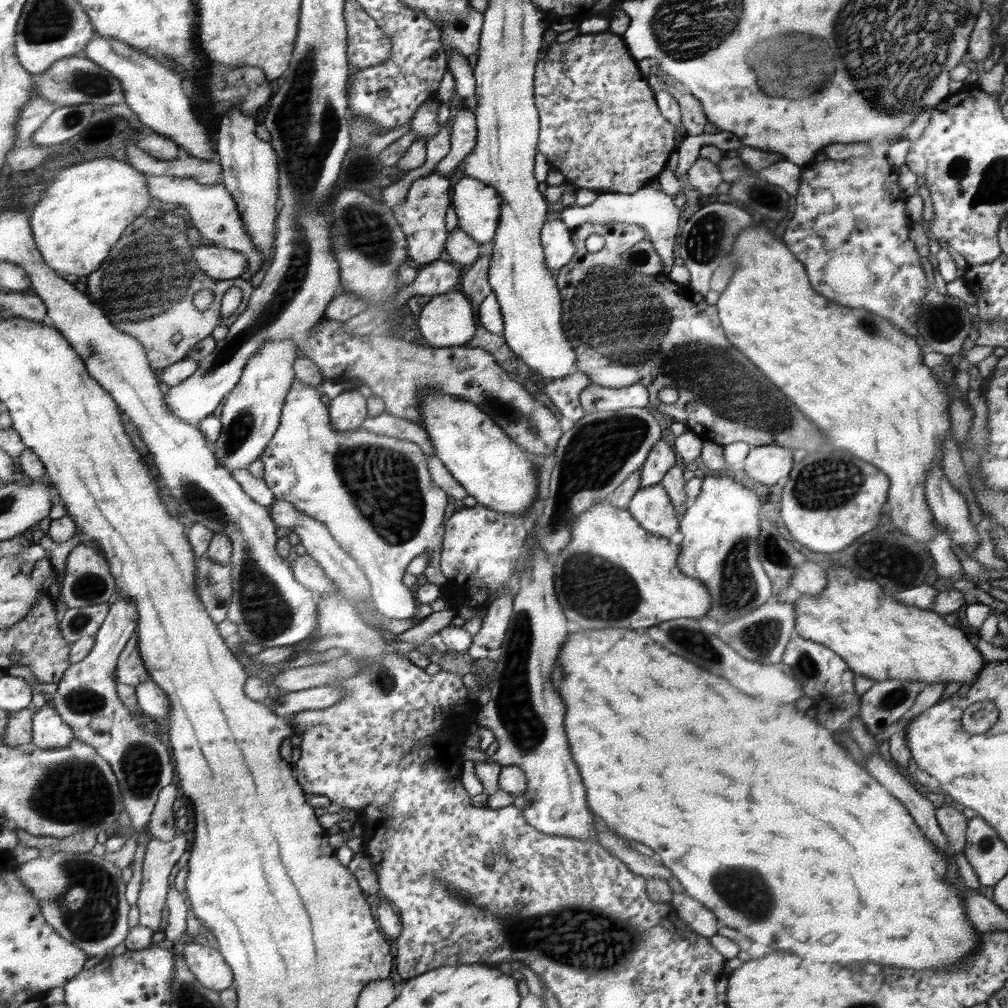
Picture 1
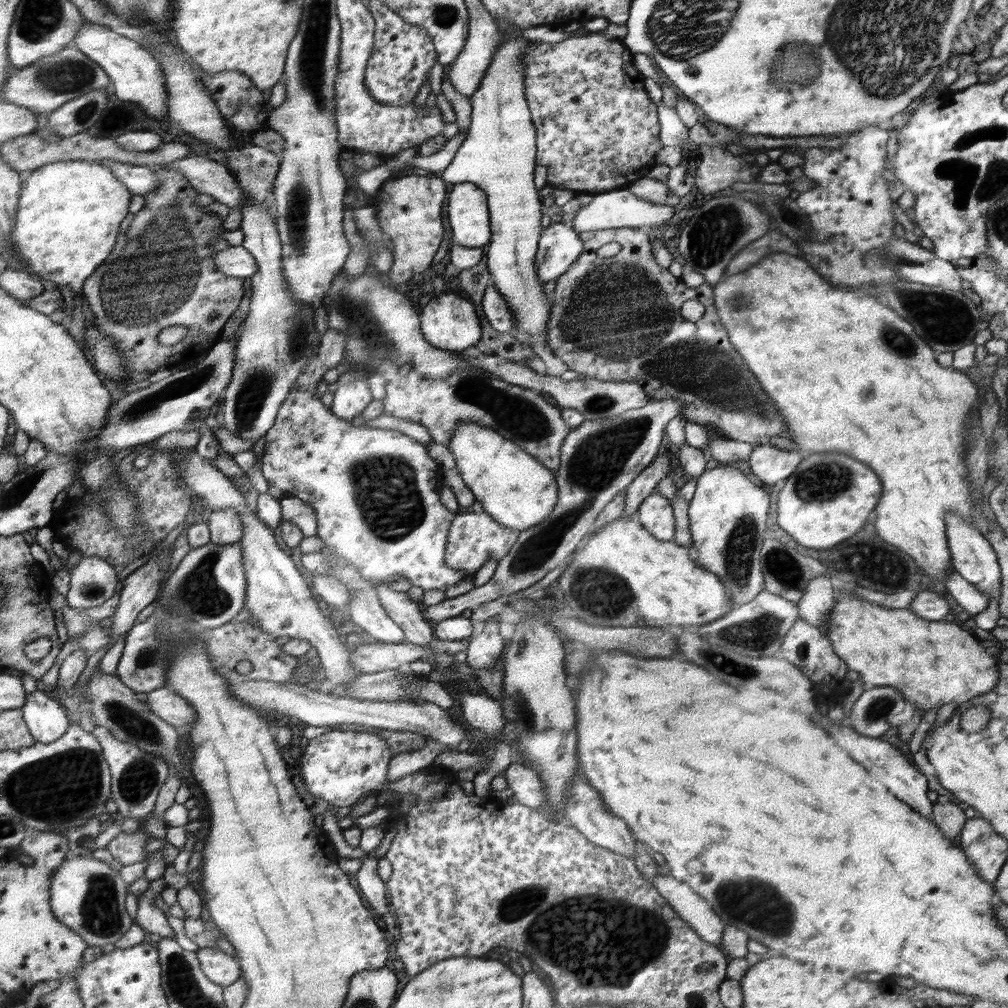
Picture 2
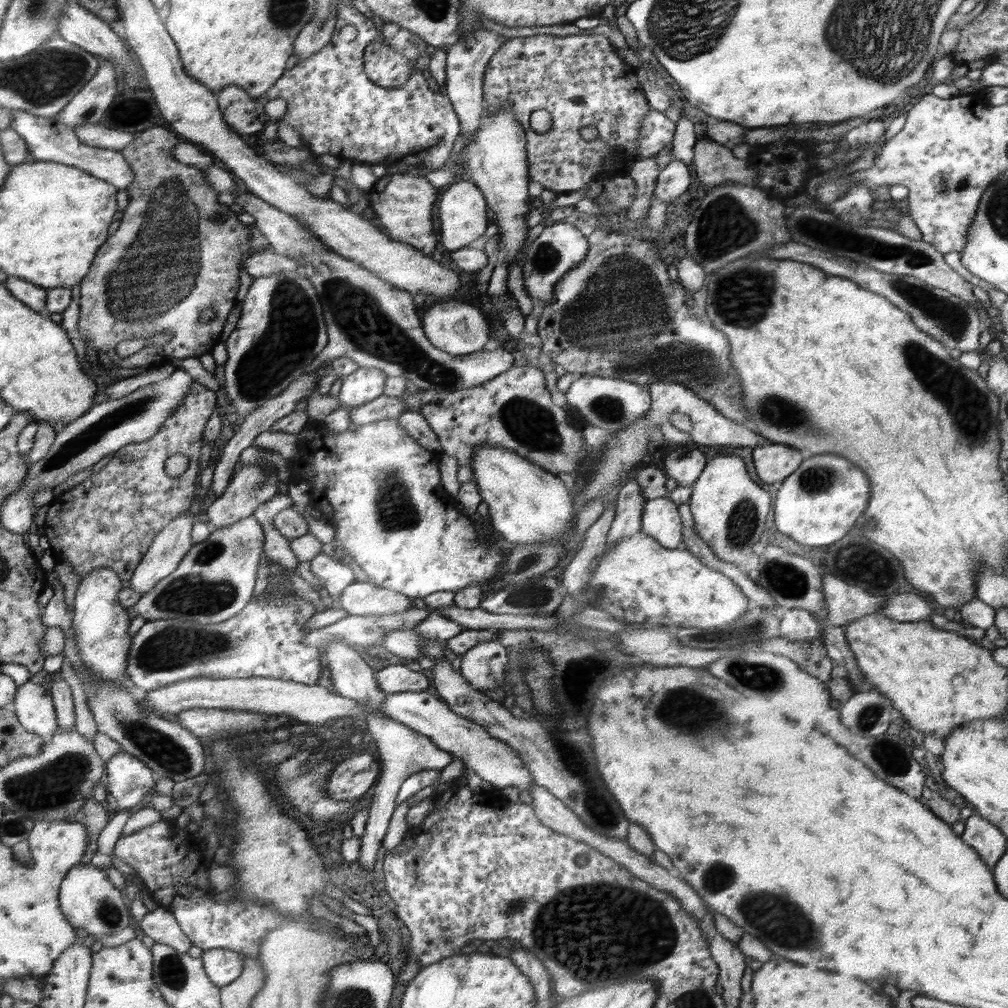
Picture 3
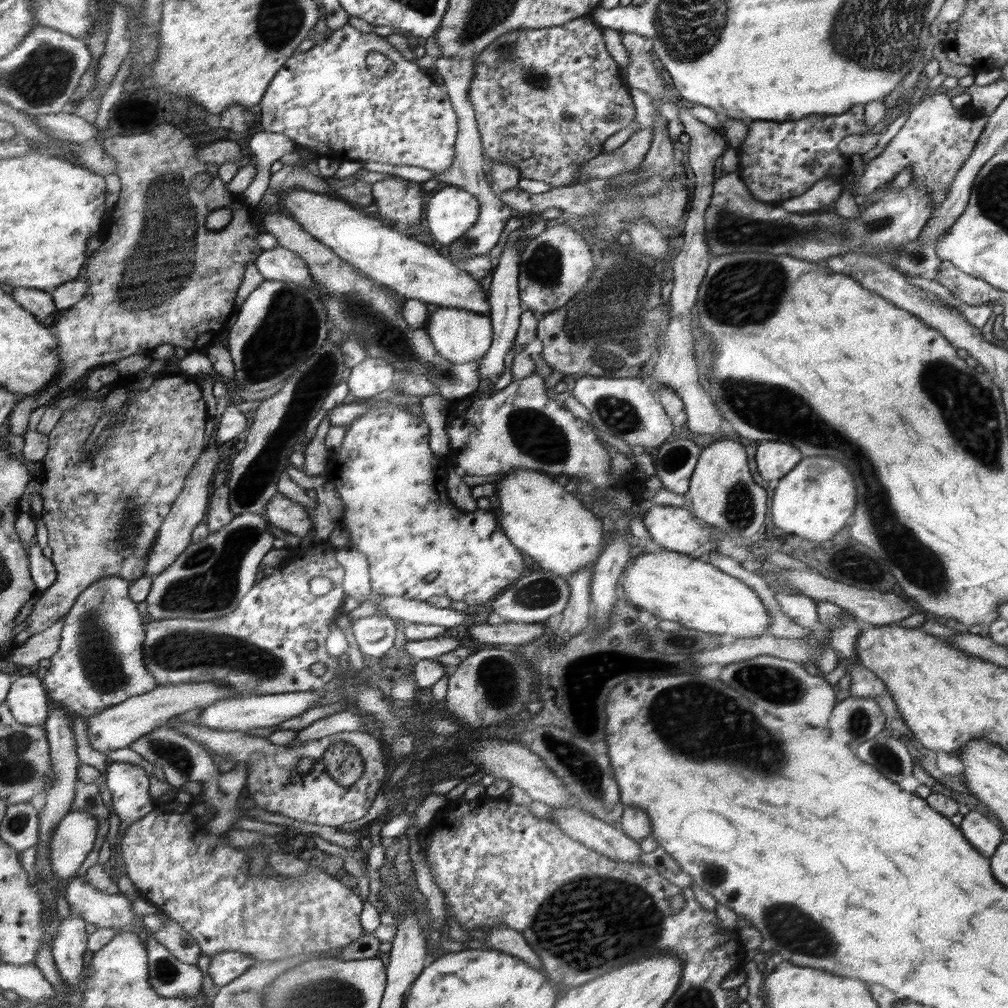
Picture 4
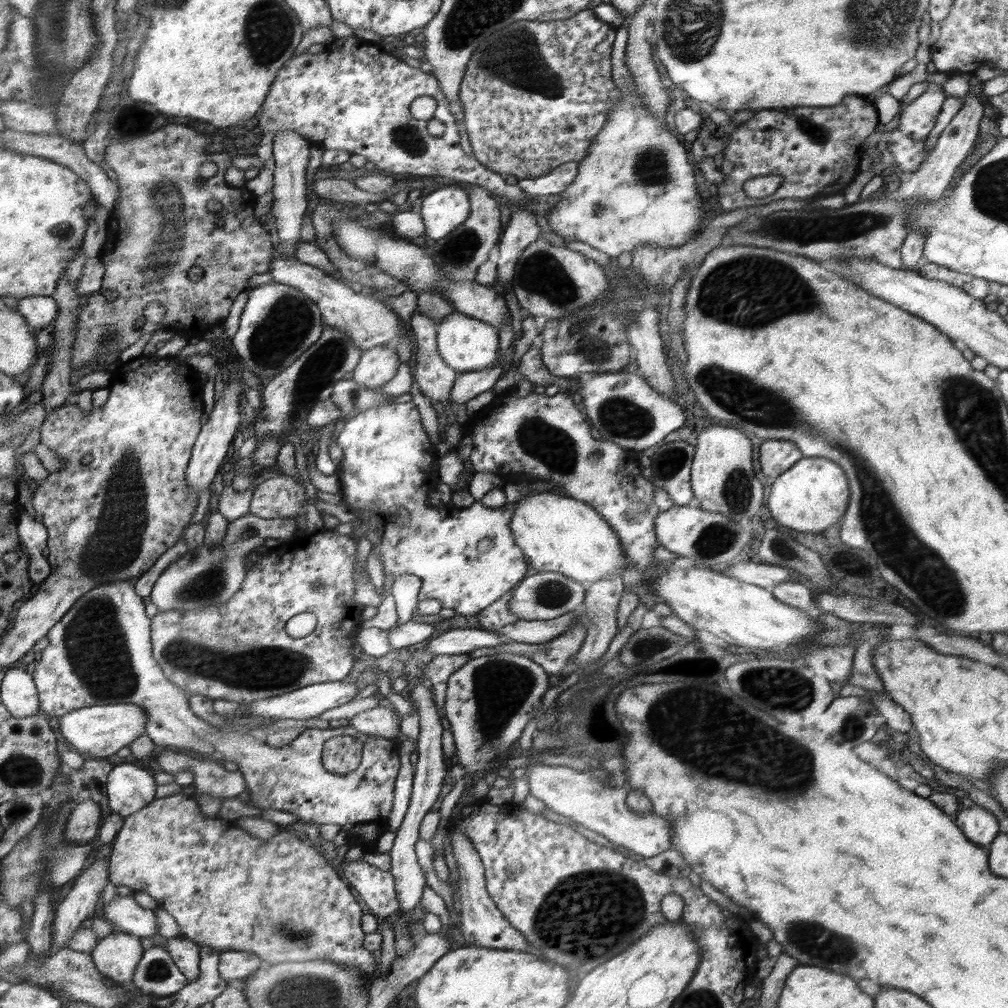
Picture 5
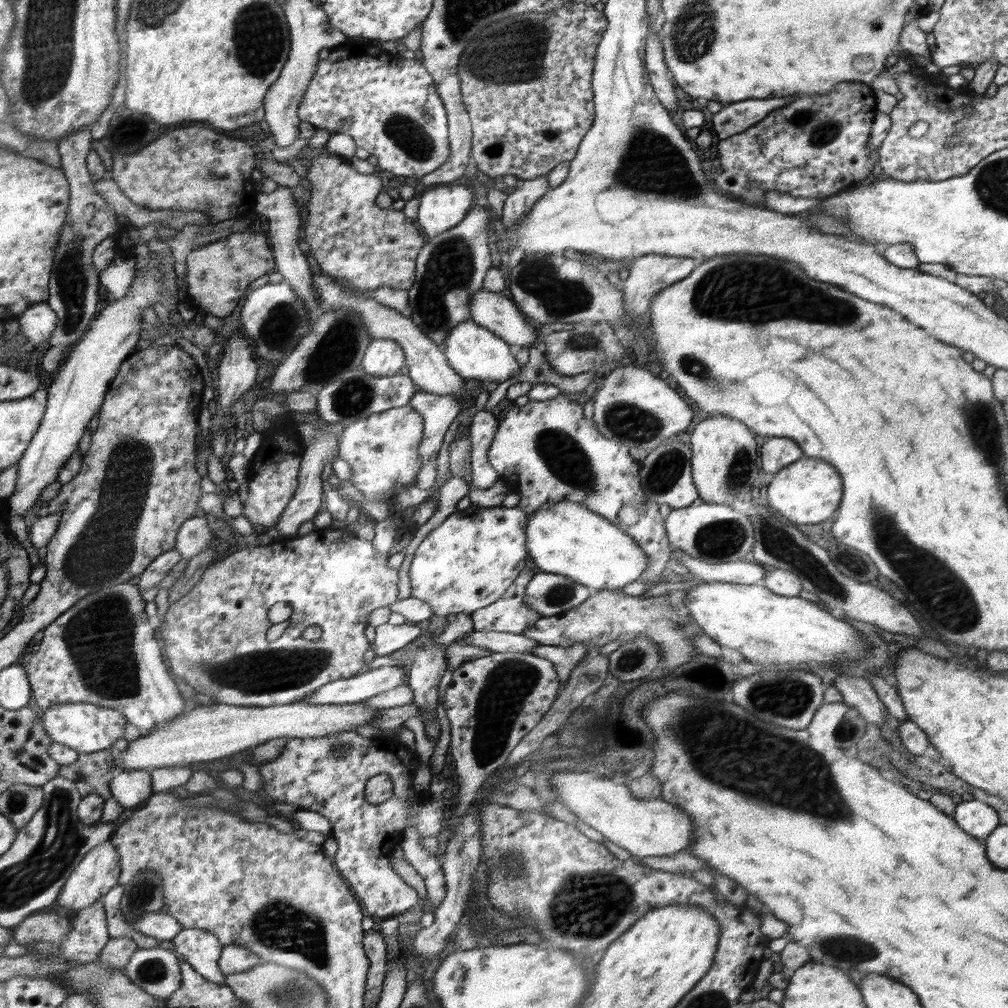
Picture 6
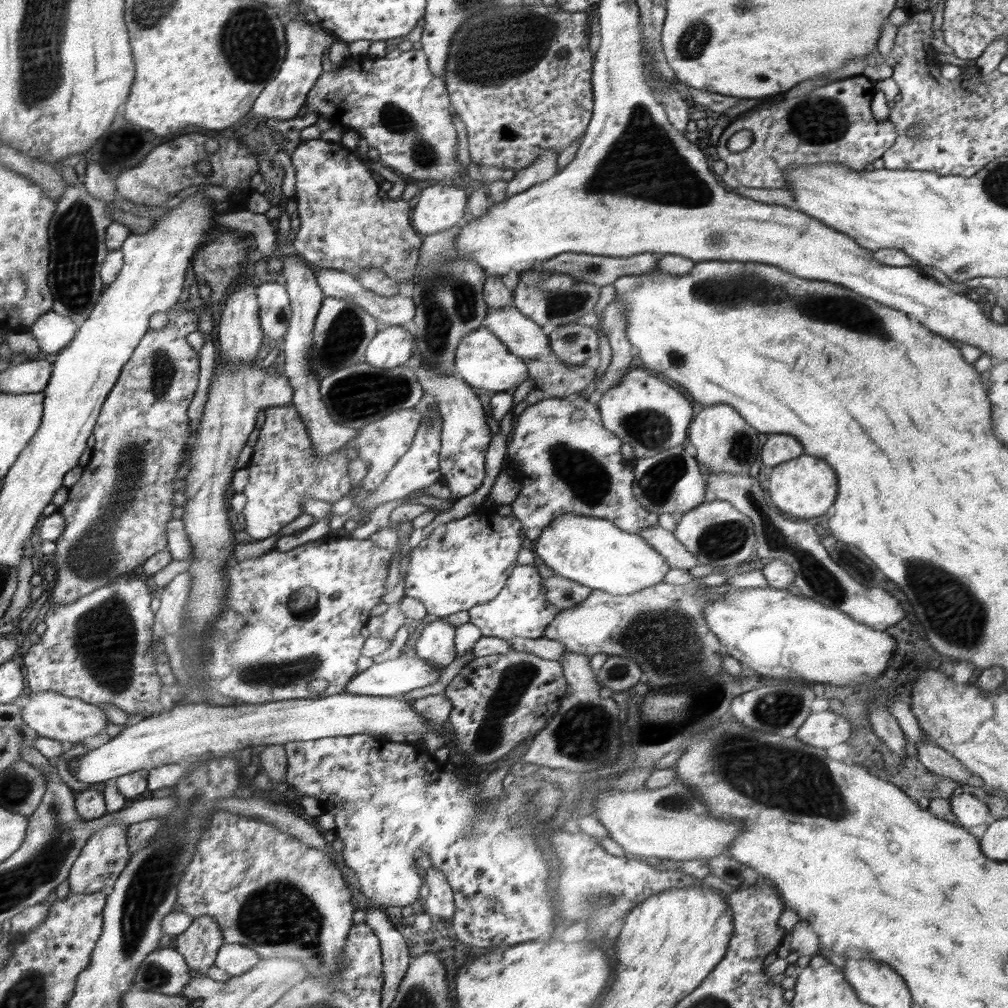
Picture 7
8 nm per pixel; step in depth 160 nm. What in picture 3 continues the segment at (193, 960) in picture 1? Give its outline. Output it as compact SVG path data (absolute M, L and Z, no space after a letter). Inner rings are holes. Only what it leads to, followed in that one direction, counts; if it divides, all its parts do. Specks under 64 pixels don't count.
M227 948L205 950L201 959L207 975L220 987L234 982L242 972L242 957Z

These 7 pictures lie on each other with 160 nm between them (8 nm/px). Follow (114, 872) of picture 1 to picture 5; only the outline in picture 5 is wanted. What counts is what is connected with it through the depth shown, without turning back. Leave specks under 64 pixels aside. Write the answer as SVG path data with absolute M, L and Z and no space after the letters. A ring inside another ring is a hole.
M132 894L118 896L102 906L104 919L115 922L122 932L134 936L149 937L158 933L155 910L142 908Z

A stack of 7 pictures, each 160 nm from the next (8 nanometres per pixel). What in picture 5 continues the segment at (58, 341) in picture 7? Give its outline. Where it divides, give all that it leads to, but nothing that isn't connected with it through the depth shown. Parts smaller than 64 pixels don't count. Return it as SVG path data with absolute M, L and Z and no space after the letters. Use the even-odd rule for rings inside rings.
M31 296L18 301L18 312L22 313L29 327L41 330L47 327L58 314L58 305L52 296Z

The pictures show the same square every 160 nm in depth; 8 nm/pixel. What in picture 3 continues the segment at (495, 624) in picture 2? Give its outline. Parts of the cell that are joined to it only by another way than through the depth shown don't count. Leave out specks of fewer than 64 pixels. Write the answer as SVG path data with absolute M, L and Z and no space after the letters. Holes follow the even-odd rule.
M497 640L480 643L466 651L459 671L476 690L493 697L488 690L505 684L507 664L506 648Z

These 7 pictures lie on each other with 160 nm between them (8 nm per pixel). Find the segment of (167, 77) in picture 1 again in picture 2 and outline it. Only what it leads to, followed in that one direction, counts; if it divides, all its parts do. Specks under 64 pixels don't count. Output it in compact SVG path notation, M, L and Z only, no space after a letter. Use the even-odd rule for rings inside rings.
M89 21L83 24L77 33L76 39L72 44L80 49L80 52L87 53L93 61L96 61L100 68L110 77L112 84L111 92L121 102L135 102L144 108L144 112L160 120L166 118L166 125L169 126L166 109L168 109L167 80L161 69L159 62L148 52L139 41L135 41L120 35L115 30L100 24Z

